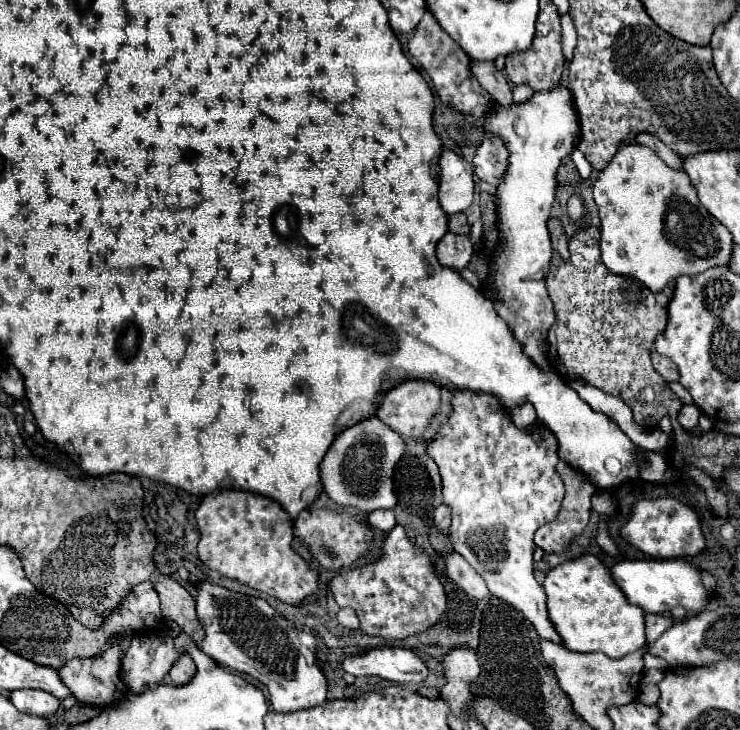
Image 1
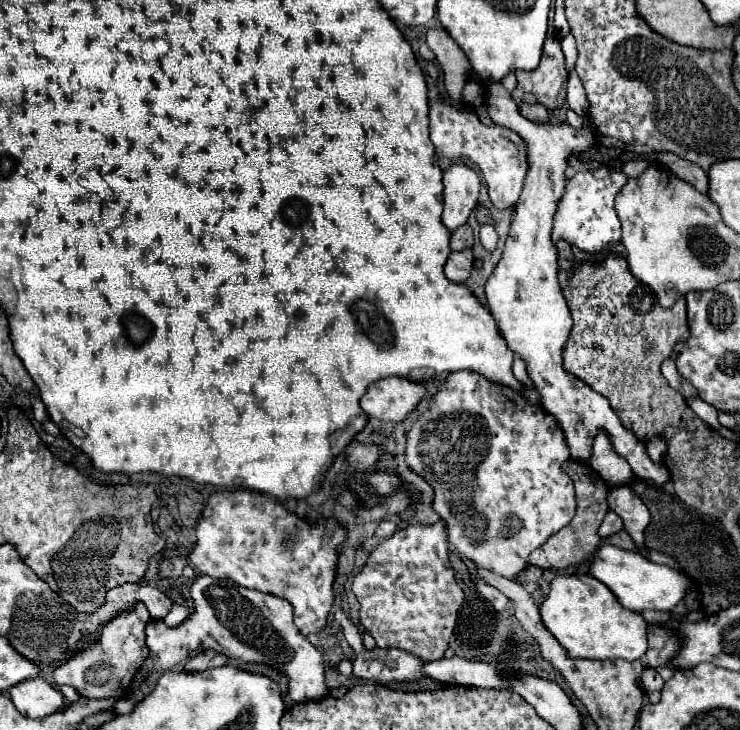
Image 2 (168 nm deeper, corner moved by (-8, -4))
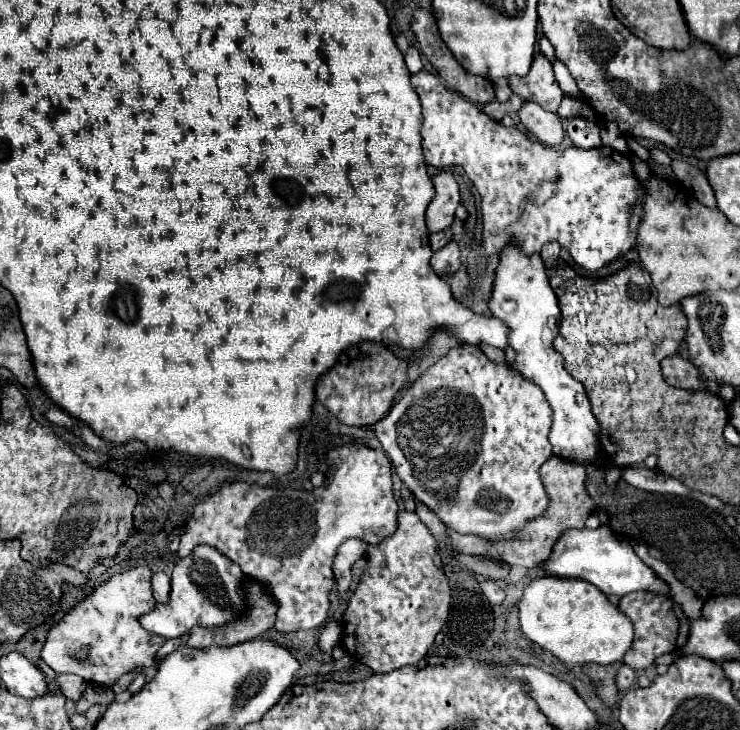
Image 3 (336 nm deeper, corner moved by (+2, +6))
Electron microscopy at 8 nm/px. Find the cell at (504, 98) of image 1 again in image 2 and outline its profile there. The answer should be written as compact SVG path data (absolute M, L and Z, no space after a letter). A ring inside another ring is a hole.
M520 103L520 111L526 119L534 121L534 123L548 123L550 121L550 115L548 115L548 109L542 107L540 103L534 103L534 105L528 105L528 103Z

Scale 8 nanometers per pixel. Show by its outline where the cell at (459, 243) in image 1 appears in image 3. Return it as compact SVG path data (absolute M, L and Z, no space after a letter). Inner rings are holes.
M450 241L448 245L444 245L444 249L434 251L434 255L430 259L430 265L432 265L432 269L440 277L446 277L446 275L458 271L460 269L460 249L458 249L458 243Z

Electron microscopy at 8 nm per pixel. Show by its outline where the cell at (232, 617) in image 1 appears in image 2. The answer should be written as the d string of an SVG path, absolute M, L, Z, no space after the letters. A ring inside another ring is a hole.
M208 575L196 577L190 587L190 597L194 613L180 625L166 627L162 619L152 619L146 625L146 645L150 655L140 673L164 671L204 649L212 649L230 659L272 663L274 667L282 669L290 679L286 707L298 701L304 703L328 695L324 685L324 659L320 651L296 629L292 621L292 605L286 599L256 589L246 589L236 583L220 583L220 579Z

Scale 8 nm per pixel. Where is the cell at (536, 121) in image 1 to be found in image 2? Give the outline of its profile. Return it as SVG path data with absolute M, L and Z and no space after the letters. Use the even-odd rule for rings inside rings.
M490 83L486 87L486 109L496 125L508 127L524 139L524 143L528 145L530 165L520 201L512 213L512 227L504 245L502 259L486 281L488 309L508 347L524 359L528 377L532 379L532 385L540 395L542 407L556 417L560 429L564 431L570 459L588 461L592 457L592 443L596 435L606 433L612 449L630 463L638 479L644 479L652 485L664 485L670 479L664 463L652 463L646 453L646 445L638 441L632 431L626 431L622 427L606 397L592 391L574 375L564 373L562 367L562 347L570 337L572 317L556 277L558 253L550 239L552 217L558 205L558 197L562 197L566 185L564 171L568 167L568 155L586 151L594 143L594 133L588 127L574 129L570 125L552 123L534 125L520 115L518 105L512 101L510 93L506 93L502 83Z

